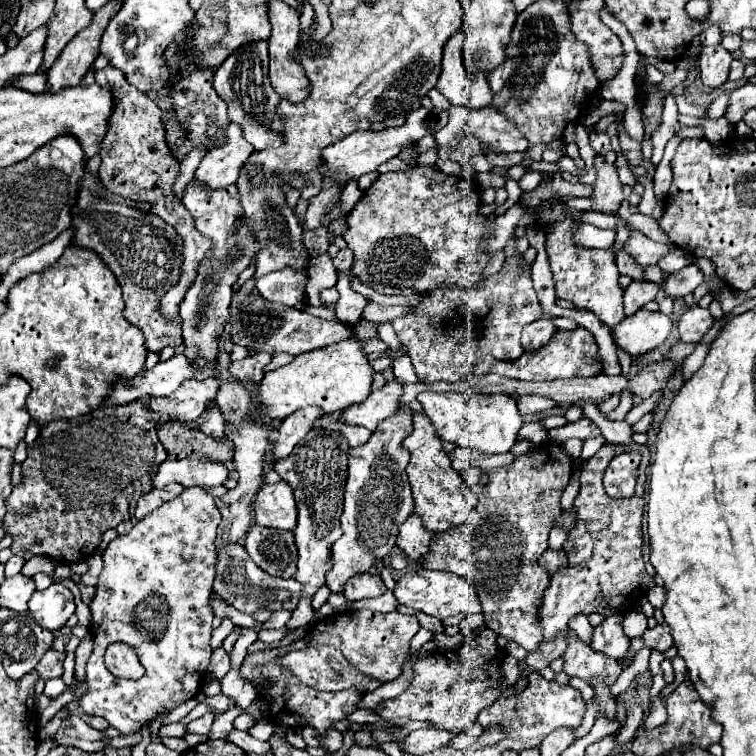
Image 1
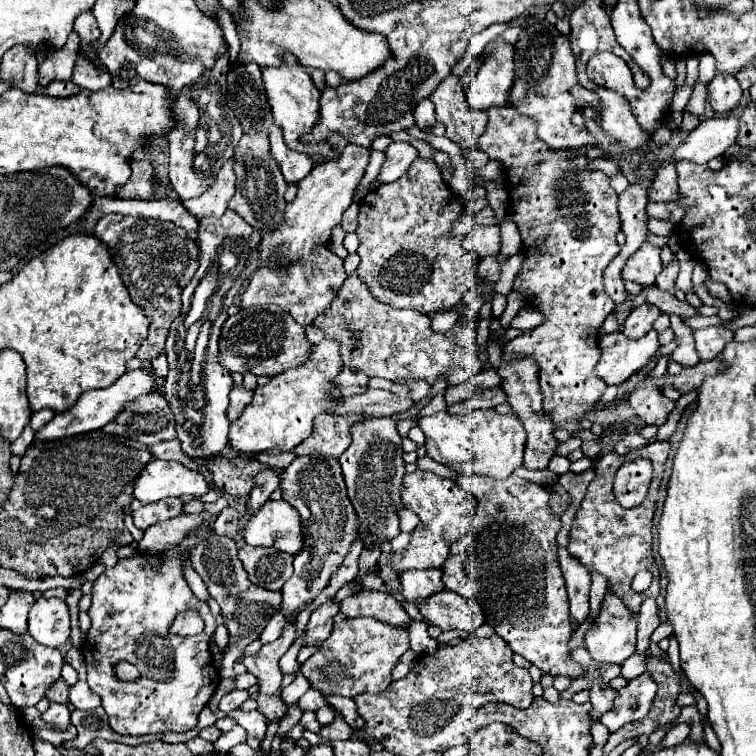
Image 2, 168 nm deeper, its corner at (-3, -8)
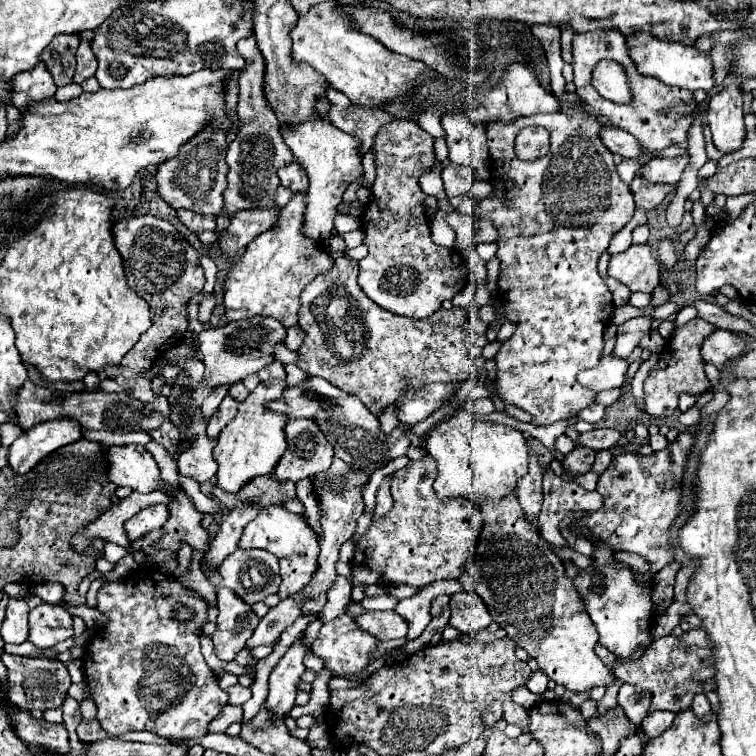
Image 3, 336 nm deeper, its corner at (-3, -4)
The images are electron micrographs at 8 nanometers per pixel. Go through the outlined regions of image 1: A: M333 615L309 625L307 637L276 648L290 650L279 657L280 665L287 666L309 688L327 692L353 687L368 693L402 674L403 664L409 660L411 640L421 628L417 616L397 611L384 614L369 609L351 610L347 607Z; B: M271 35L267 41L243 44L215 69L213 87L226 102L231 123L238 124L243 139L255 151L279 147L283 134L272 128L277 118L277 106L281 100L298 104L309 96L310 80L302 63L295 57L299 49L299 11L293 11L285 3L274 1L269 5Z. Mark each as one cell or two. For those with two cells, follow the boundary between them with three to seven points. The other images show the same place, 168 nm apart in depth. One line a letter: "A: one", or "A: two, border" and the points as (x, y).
A: two, border (290, 651), (320, 644), (332, 645), (337, 647), (359, 671), (381, 683)
B: two, border (267, 41), (268, 79), (272, 89), (281, 99)

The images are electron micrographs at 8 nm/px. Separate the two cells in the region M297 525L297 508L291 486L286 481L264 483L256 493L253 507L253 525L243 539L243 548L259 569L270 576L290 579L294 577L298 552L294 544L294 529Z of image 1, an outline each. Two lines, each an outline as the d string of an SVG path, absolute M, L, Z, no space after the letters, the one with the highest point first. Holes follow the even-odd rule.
M286 481L261 485L254 500L253 523L278 531L294 531L297 508Z
M253 523L242 543L247 555L262 571L278 578L294 577L298 552L293 531L278 531Z

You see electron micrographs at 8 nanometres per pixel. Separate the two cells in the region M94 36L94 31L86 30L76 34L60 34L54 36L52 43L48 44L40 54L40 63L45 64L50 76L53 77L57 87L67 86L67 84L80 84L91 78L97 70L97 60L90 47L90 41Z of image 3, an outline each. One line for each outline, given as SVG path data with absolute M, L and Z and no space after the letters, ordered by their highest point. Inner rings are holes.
M86 30L80 32L80 46L76 53L77 65L73 73L72 83L80 84L91 78L97 70L97 60L90 47L90 41L94 36L94 31Z
M80 33L60 34L54 36L52 43L49 43L48 47L41 52L40 63L45 64L45 68L48 69L57 87L72 84L73 73L77 65L76 53L78 46L80 46Z

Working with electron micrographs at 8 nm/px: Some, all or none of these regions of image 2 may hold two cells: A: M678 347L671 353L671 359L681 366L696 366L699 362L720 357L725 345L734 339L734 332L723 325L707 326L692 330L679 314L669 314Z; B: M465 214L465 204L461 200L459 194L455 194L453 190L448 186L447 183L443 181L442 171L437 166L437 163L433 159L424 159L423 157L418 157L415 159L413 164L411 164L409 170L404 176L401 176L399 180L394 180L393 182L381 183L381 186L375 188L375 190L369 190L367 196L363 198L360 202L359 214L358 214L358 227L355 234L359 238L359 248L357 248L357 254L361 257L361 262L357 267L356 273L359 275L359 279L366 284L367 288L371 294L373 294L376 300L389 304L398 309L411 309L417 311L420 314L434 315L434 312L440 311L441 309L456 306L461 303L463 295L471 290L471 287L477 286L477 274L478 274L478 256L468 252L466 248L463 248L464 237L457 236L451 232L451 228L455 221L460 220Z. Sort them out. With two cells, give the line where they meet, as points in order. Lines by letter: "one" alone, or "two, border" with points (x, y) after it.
A: two, border (693, 330), (694, 347), (701, 361)
B: one

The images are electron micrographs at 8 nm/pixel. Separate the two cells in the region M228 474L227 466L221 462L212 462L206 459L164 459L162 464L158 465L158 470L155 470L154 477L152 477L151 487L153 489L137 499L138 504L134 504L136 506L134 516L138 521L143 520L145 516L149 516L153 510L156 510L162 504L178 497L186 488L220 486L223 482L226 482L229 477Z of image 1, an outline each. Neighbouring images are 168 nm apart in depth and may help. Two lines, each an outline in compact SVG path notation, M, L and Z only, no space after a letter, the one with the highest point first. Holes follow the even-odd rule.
M164 459L152 477L151 487L162 489L167 484L178 483L182 487L215 487L226 482L229 471L225 463L202 459Z
M173 483L167 484L167 486L162 489L152 489L148 491L147 494L143 494L143 496L137 499L138 504L134 504L136 506L134 516L138 521L143 520L145 516L149 516L153 510L156 510L156 508L162 504L178 497L183 490L185 490L185 488L182 487L182 485Z

